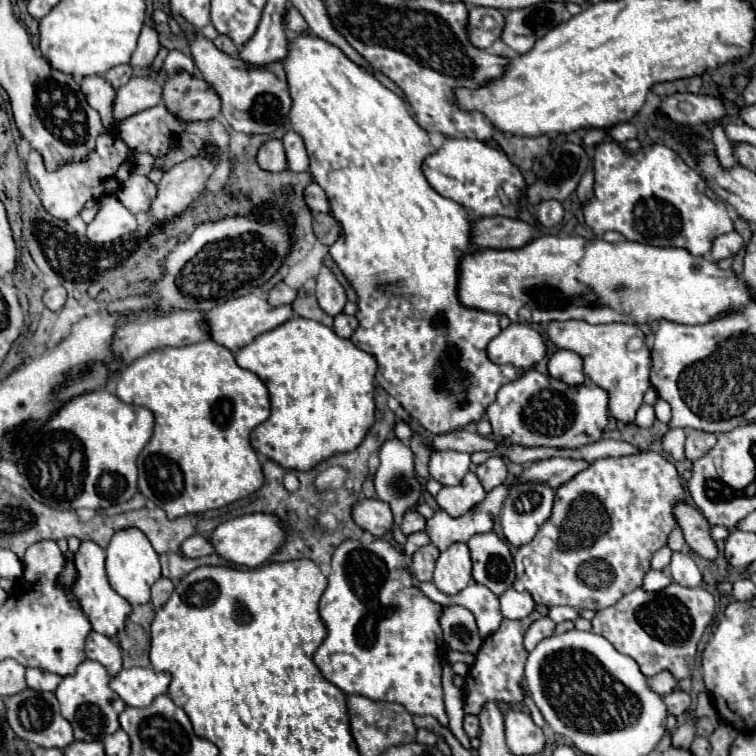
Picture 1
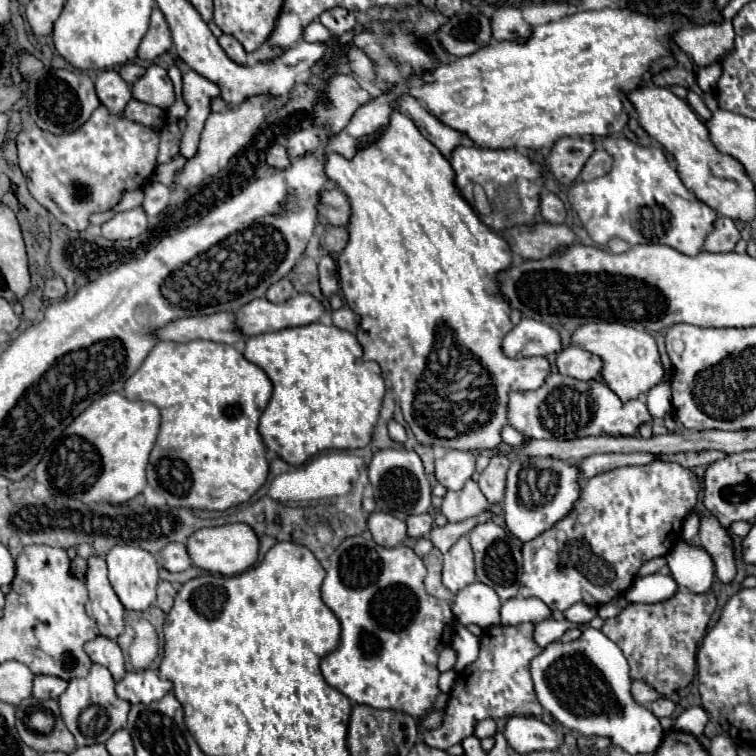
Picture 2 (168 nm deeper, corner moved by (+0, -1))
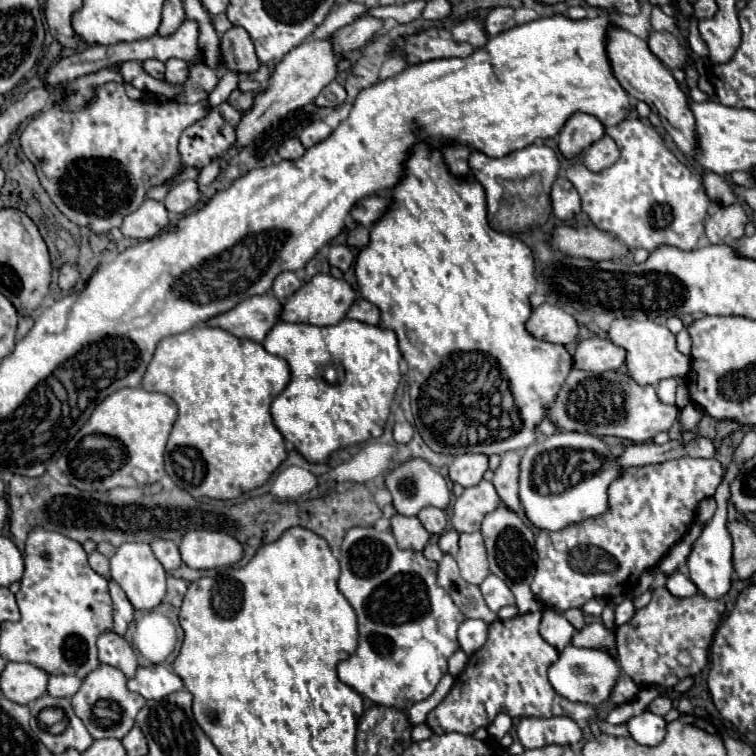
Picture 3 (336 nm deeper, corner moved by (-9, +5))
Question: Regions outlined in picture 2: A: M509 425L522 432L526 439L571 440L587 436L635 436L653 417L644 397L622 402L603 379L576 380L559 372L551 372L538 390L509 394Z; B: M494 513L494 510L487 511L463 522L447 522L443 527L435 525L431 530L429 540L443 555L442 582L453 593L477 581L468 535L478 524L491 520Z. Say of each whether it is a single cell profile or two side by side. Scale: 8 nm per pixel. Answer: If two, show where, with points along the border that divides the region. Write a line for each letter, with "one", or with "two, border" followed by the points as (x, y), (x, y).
A: one
B: two, border (467, 536), (465, 534), (462, 535), (442, 554)

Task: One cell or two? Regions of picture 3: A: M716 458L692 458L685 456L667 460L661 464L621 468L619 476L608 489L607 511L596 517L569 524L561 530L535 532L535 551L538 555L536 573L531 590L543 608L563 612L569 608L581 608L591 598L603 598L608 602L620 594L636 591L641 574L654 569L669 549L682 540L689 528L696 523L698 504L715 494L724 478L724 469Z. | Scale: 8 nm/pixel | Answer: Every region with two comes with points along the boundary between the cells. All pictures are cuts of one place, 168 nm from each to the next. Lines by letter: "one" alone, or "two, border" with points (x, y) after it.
A: one

